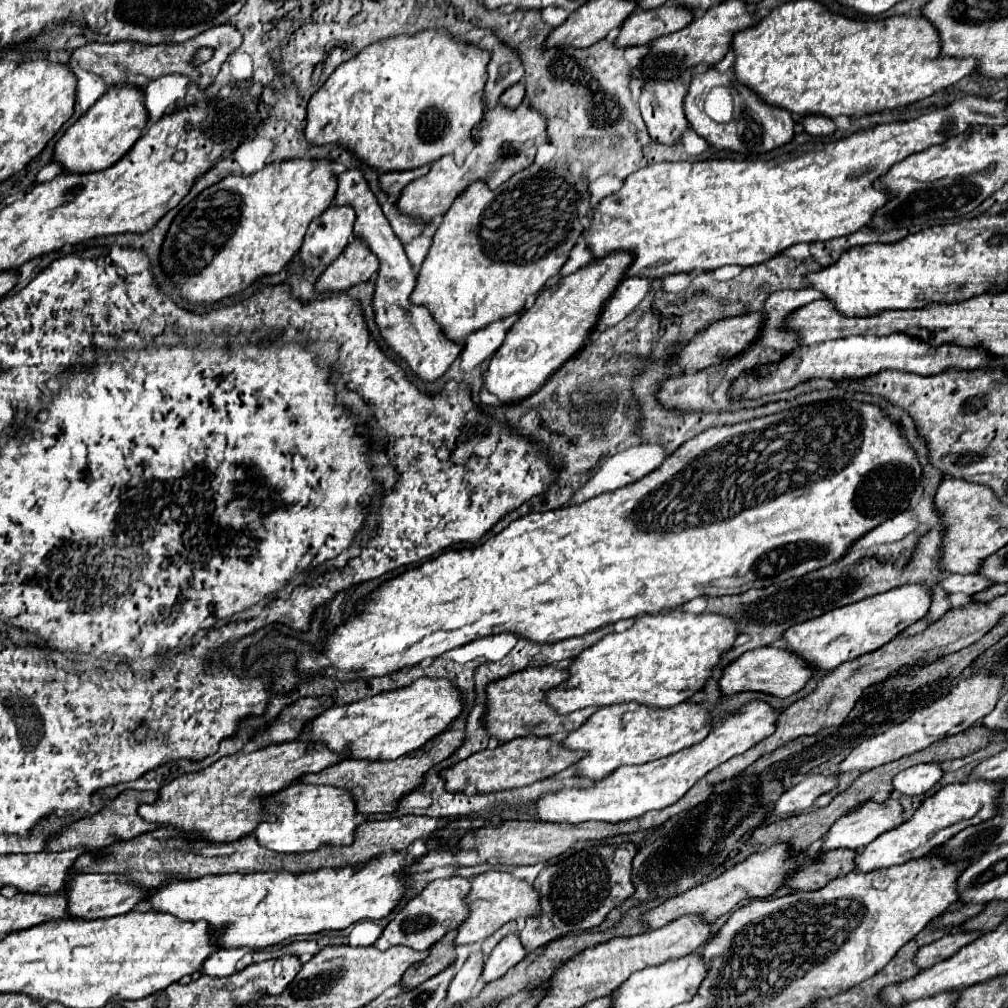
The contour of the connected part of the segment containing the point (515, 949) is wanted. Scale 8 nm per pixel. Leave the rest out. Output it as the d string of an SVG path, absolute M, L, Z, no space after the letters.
M506 935L504 941L500 941L494 947L494 951L490 953L490 957L484 963L484 971L482 971L484 985L500 979L510 967L520 963L524 957L526 957L526 949L520 943L518 935Z

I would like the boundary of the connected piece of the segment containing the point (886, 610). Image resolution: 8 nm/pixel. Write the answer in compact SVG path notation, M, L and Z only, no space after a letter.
M908 583L890 589L888 593L880 593L876 597L868 597L840 609L832 609L822 617L792 625L784 633L782 641L786 643L788 651L800 655L802 659L814 663L824 671L832 671L848 659L856 659L886 645L906 627L920 621L928 613L930 603L932 603L932 589L926 583Z

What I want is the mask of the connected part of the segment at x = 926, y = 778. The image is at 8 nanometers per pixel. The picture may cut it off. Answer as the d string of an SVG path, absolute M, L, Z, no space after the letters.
M924 763L910 767L898 773L892 781L894 791L902 795L922 795L926 793L938 779L942 777L942 769L938 763Z

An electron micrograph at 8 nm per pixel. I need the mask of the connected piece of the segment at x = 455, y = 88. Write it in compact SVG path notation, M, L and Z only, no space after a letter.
M428 29L428 31L420 31L416 35L396 35L378 43L372 43L368 47L364 47L356 57L352 57L350 61L342 63L330 77L328 81L312 95L310 103L308 103L308 125L306 125L306 139L314 145L326 145L326 143L340 143L346 145L348 149L352 149L366 165L376 167L378 171L406 171L406 169L416 169L422 165L428 165L436 159L440 159L442 155L454 153L458 159L464 159L472 149L474 149L474 141L472 141L472 129L484 119L484 85L488 81L488 67L490 61L490 53L484 49L478 49L474 45L468 45L460 39L454 39L448 31L444 29Z

